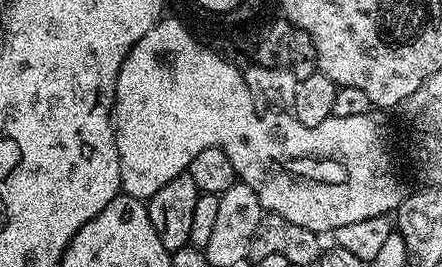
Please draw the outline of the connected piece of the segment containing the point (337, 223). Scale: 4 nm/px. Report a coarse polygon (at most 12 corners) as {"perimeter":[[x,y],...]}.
{"perimeter":[[177,22],[119,68],[142,200],[214,146],[262,211],[328,235],[402,200],[372,113],[277,126]]}

